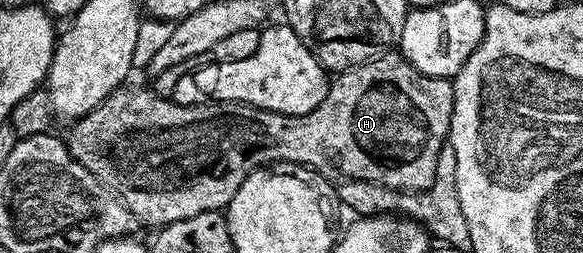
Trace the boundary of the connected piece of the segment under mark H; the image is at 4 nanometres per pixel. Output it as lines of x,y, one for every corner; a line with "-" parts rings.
385,54
383,56
376,57
375,60
367,60
365,64
359,64
357,68
349,68
346,72
341,72
335,77
328,85
328,93
326,98
322,98
322,102
318,102
318,106
314,106
314,110
310,110
310,114
302,114
301,116
287,116
281,112
271,112
265,108
256,108
252,104
233,104
231,102
205,102
203,104
178,104
175,100
166,97
158,96
151,87
148,88
128,88
129,86
121,86
116,88
105,98
102,103
98,105
94,110
90,110
90,114
80,117
79,120
75,121
71,125
72,128
66,135
66,143
68,145
68,153
78,161
82,166
86,166
86,170
90,170
90,174
94,174
94,178
98,178
104,183
105,188
109,192
115,194
119,199
135,214
137,221
141,225
144,224
156,224
155,226
163,226
165,224
173,224
179,220
185,220
186,218
194,218
194,214
202,214
203,212
220,212
221,210
227,209
228,203
234,198
234,194
238,190
238,186
242,186
242,182
246,182
246,178
254,170
265,166
271,166
273,164
298,164
301,166
307,166
313,173
319,174
324,178
332,178
328,176
340,176
341,181
346,180
365,180
366,182
378,182
382,186
390,186
391,188
401,188
407,192
417,192
423,188
429,188
434,182
436,177
436,171
438,170
438,154
442,150
442,146
447,141
448,131
450,130
450,118
452,117
452,111
454,110
454,90
452,89
452,80
442,76
427,76
422,74
416,67
413,66
408,60
405,60
403,56
399,54

